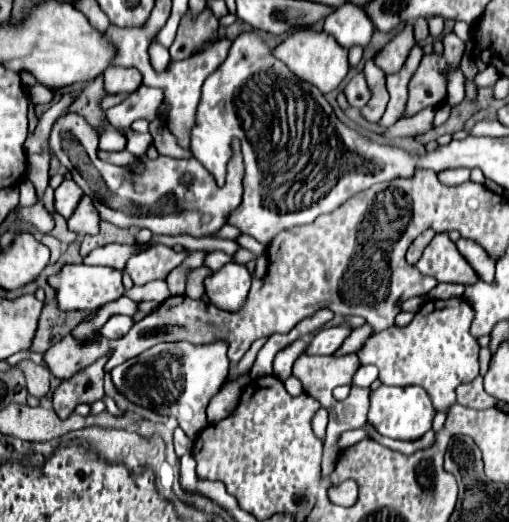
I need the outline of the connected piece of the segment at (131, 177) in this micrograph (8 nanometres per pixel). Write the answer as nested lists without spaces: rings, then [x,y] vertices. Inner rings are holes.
[[[62,114],[50,134],[50,148],[54,150],[56,158],[60,160],[62,166],[66,166],[72,172],[72,180],[86,192],[92,200],[94,206],[100,214],[100,220],[106,220],[110,224],[122,226],[122,228],[148,228],[152,234],[168,234],[168,236],[178,236],[178,234],[188,234],[194,238],[204,238],[204,236],[214,236],[228,220],[230,212],[236,210],[242,202],[242,178],[244,178],[244,164],[240,156],[240,144],[238,140],[232,140],[232,160],[228,162],[228,174],[224,186],[218,186],[214,176],[196,160],[196,158],[168,158],[168,156],[158,156],[156,160],[150,160],[146,154],[136,156],[138,162],[142,162],[144,172],[132,172],[130,166],[114,166],[108,162],[98,160],[96,150],[98,150],[98,136],[96,132],[80,118],[78,114]],[[72,134],[86,150],[90,156],[90,162],[98,170],[98,174],[104,178],[104,184],[108,186],[110,192],[118,194],[124,202],[122,210],[114,210],[106,206],[102,200],[96,200],[92,188],[88,182],[80,176],[80,172],[72,166],[68,160],[66,152],[62,150],[62,136]]]

